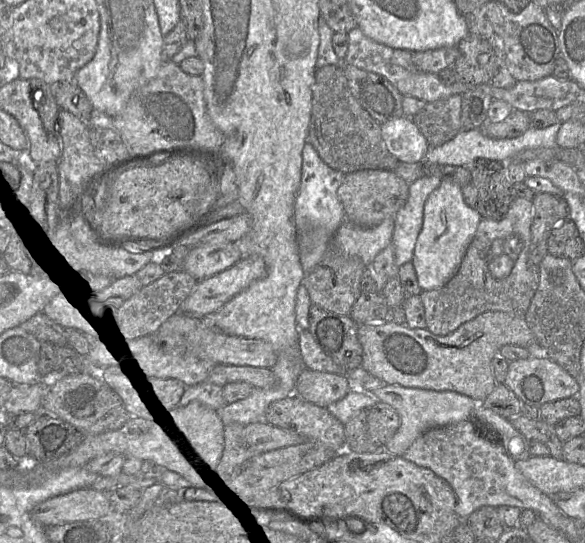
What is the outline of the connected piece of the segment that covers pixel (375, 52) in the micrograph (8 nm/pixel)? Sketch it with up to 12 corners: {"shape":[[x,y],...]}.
{"shape":[[349,31],[342,61],[385,77],[404,96],[425,102],[479,86],[447,85],[419,70],[412,51]]}

